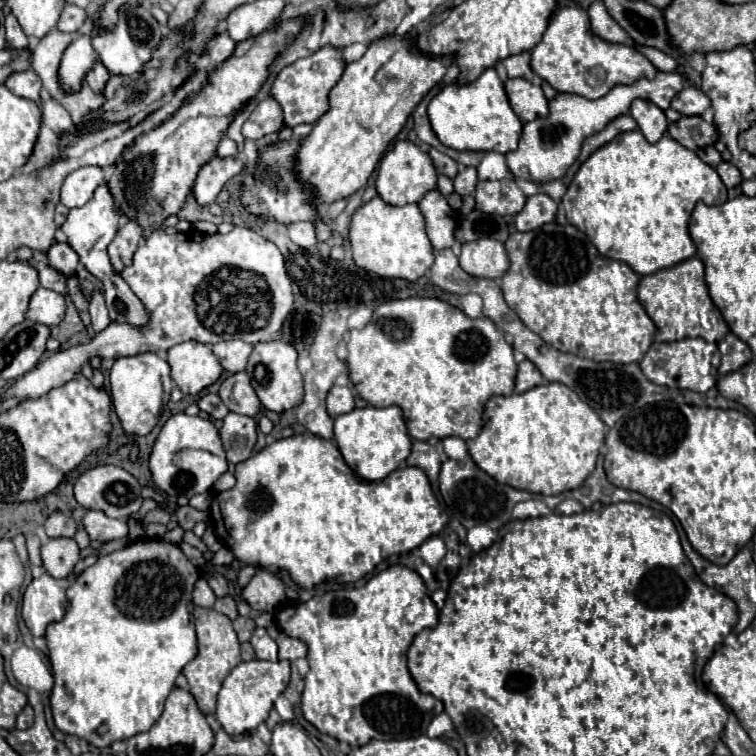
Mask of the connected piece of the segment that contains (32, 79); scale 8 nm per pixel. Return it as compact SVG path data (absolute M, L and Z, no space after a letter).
M22 71L22 73L12 73L6 83L4 83L14 95L30 99L30 101L38 101L40 99L40 91L38 91L38 75L34 71Z

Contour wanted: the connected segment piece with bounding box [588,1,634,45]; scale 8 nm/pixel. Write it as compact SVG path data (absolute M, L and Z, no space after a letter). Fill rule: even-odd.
M594 1L588 7L588 15L590 15L590 25L592 25L592 33L594 35L598 35L598 37L602 37L604 41L610 41L610 43L634 45L630 35L608 15L608 11L606 11L602 1Z

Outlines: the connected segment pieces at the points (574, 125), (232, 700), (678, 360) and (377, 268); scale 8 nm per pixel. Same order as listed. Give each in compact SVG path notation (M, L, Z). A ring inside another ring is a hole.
M658 71L654 79L638 79L632 85L616 85L610 89L608 95L596 101L584 99L580 95L562 93L550 101L548 117L524 125L518 149L506 155L506 165L516 179L526 179L534 183L548 183L560 179L568 171L568 167L576 161L584 139L602 131L618 115L626 115L634 99L648 99L656 103L662 111L666 111L670 107L670 101L676 97L676 93L684 89L684 85L686 85L686 75Z
M252 659L240 663L232 669L232 673L224 679L222 689L218 693L218 709L216 719L222 723L224 731L230 735L240 735L256 729L260 723L268 719L268 713L278 699L278 695L288 687L290 681L290 661L260 661Z
M682 339L674 343L652 343L648 353L640 361L640 369L656 385L706 393L716 384L720 361L721 355L716 343L706 343L704 339Z
M378 195L362 205L350 223L350 249L358 267L380 277L420 279L434 263L434 249L426 235L426 221L418 205L386 205Z

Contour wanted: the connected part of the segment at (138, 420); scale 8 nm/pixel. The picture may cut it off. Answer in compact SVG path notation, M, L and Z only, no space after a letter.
M138 353L132 357L116 357L110 369L110 391L114 409L122 421L126 433L146 435L154 429L160 413L162 413L162 395L164 395L164 379L170 375L170 367L164 357L158 353Z

